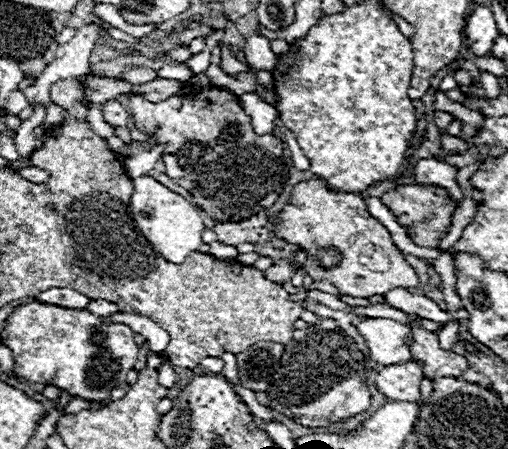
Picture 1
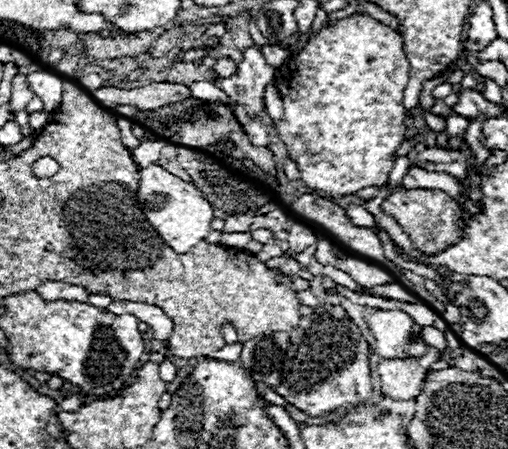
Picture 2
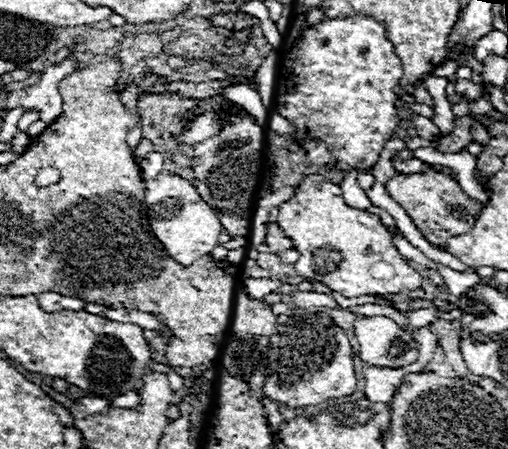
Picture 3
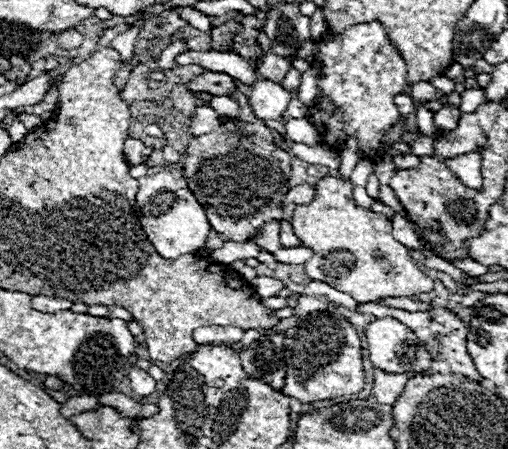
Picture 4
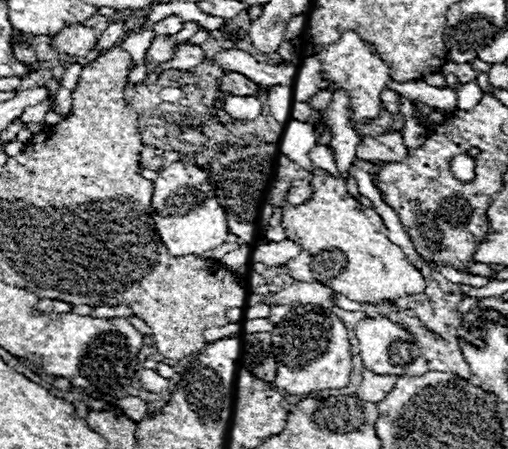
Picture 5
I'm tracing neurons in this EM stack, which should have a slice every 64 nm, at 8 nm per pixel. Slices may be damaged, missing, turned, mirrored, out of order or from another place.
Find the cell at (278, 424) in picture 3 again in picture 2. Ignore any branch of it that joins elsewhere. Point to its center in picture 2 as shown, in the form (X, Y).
(273, 398)

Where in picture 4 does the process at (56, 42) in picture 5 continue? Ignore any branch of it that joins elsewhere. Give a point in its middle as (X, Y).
(69, 39)

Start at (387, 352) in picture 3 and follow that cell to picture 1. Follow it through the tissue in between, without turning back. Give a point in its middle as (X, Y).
(390, 342)

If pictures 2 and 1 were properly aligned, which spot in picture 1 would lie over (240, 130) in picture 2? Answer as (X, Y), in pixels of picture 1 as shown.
(246, 121)

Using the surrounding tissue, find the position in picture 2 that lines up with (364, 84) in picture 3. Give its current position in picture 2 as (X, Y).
(369, 94)

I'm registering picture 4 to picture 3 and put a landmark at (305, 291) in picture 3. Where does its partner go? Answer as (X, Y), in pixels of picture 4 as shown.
(315, 293)

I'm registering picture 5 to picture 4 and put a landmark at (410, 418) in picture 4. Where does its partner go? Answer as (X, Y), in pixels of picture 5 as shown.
(402, 417)

